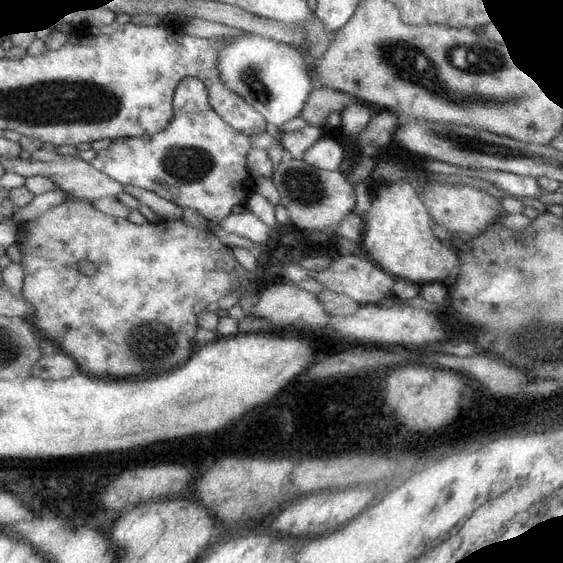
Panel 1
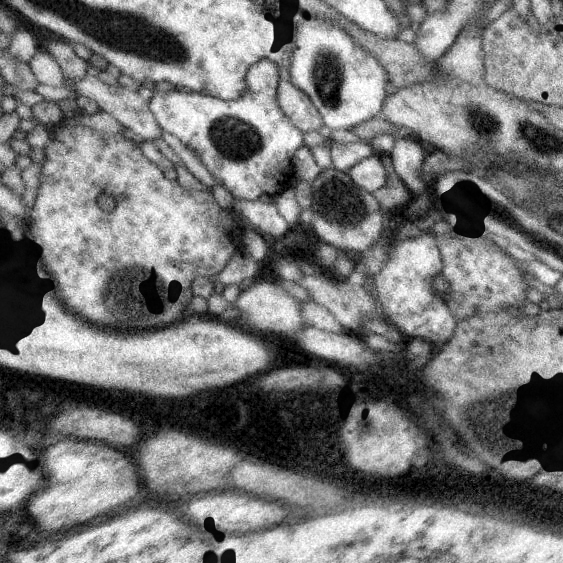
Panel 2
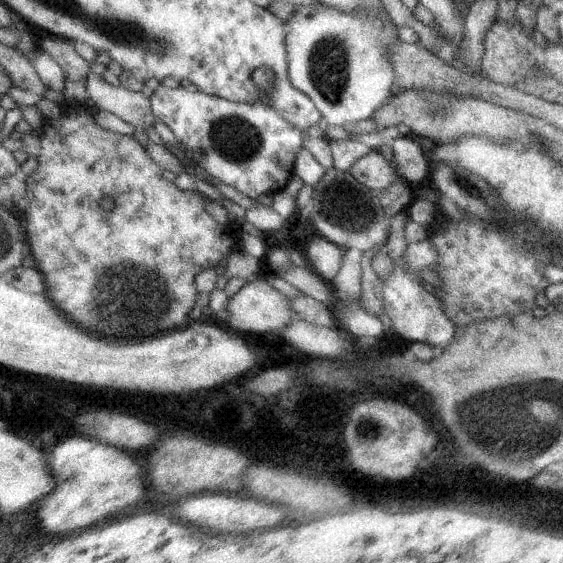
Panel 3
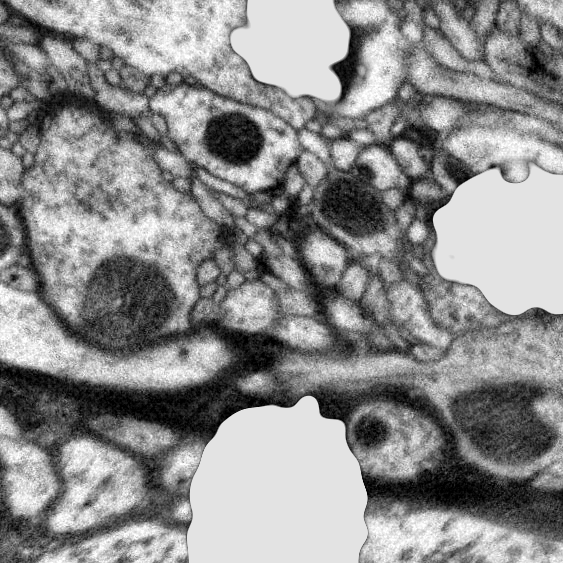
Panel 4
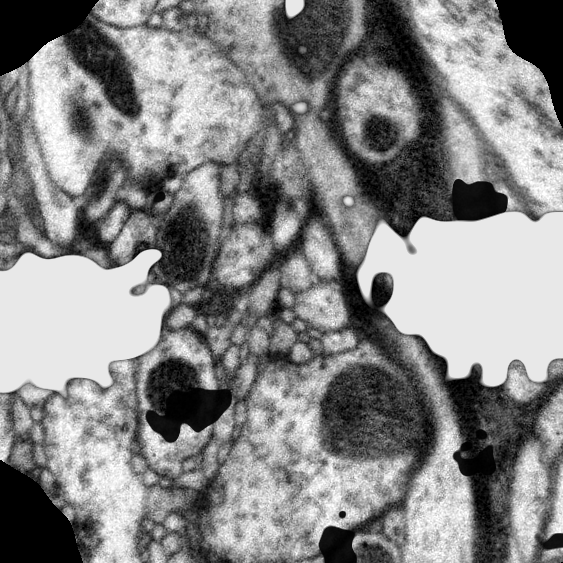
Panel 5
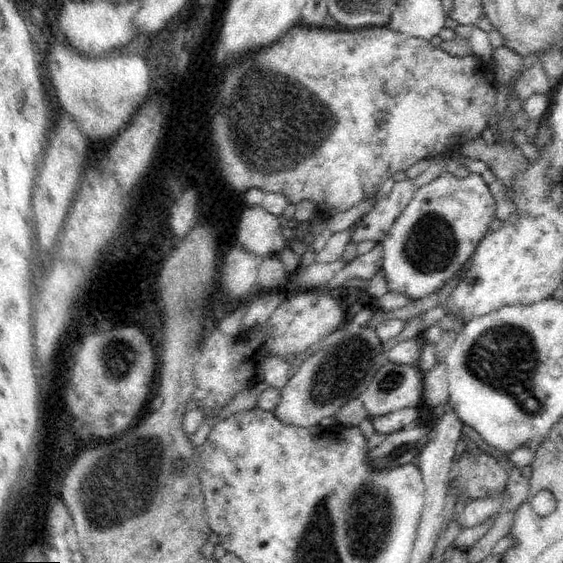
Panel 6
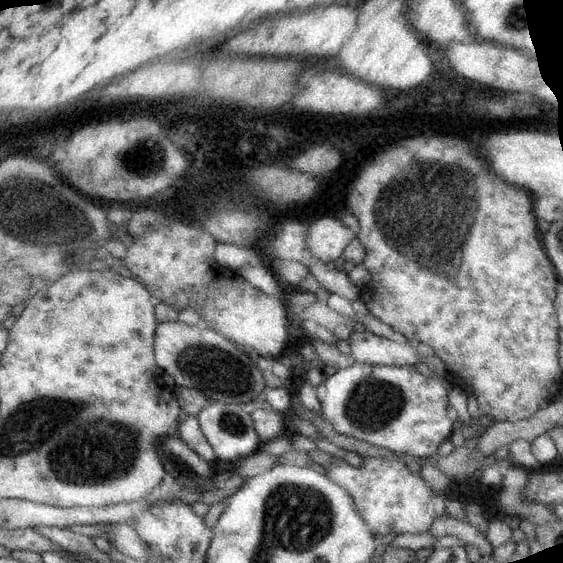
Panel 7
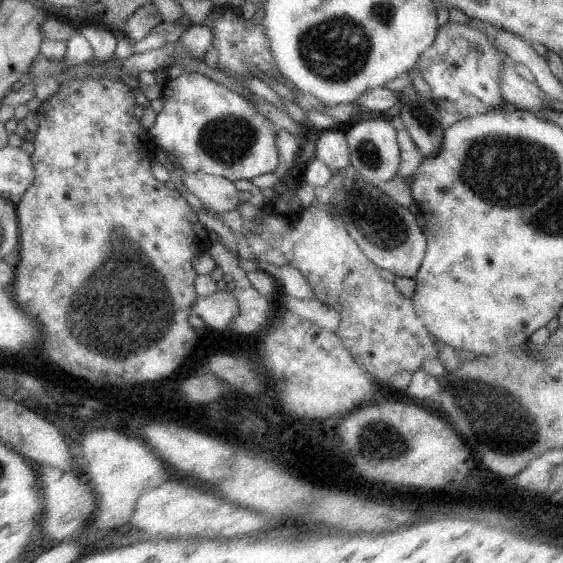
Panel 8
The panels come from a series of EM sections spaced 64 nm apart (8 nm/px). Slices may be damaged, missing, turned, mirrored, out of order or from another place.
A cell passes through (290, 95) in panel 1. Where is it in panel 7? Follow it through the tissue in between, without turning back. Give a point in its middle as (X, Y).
(288, 531)

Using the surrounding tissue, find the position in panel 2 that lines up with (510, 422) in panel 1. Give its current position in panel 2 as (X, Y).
(447, 493)

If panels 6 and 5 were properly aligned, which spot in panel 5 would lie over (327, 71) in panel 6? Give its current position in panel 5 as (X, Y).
(353, 485)

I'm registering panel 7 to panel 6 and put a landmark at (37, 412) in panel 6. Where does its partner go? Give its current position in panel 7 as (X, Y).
(67, 105)

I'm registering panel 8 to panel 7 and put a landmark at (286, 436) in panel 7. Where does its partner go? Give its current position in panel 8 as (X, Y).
(322, 132)

